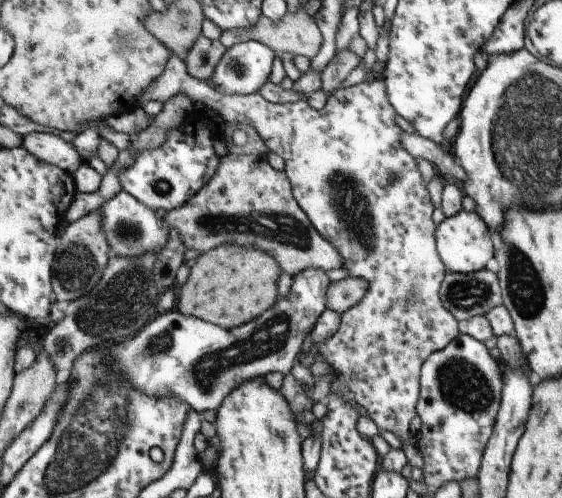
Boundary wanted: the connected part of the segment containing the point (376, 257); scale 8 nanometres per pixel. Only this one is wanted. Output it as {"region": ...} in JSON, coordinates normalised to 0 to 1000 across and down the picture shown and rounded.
{"region":[[[301,104],[301,112],[290,139],[290,145],[254,181],[247,191],[247,201],[251,207],[265,205],[265,201],[286,205],[297,205],[299,197],[313,189],[326,189],[345,209],[354,209],[365,213],[367,219],[372,219],[375,227],[381,227],[393,245],[407,245],[407,249],[447,249],[450,261],[461,269],[461,277],[468,281],[472,293],[475,293],[480,305],[486,305],[496,313],[505,325],[505,347],[514,363],[518,386],[525,406],[546,432],[550,446],[557,452],[557,458],[571,472],[571,478],[589,486],[596,494],[596,502],[603,506],[607,514],[607,538],[617,544],[617,558],[637,558],[649,560],[649,590],[642,596],[642,602],[621,618],[617,627],[603,633],[605,645],[600,665],[587,677],[571,687],[571,691],[557,691],[552,703],[546,703],[543,711],[536,711],[528,723],[532,729],[548,735],[557,727],[560,711],[571,715],[578,727],[596,743],[594,751],[607,755],[614,775],[625,787],[625,799],[632,805],[633,813],[646,817],[653,829],[653,835],[667,849],[667,855],[674,865],[692,865],[699,876],[706,876],[714,884],[714,904],[721,912],[722,928],[730,936],[753,940],[753,924],[749,912],[746,912],[746,902],[740,900],[740,873],[728,869],[724,855],[728,855],[728,843],[738,833],[738,811],[744,801],[746,787],[746,757],[747,757],[747,735],[753,731],[753,725],[776,703],[795,695],[799,687],[804,687],[817,673],[817,663],[813,661],[813,645],[788,614],[785,614],[785,604],[779,596],[779,582],[785,564],[794,548],[794,538],[785,526],[774,494],[774,454],[767,444],[767,426],[770,424],[770,412],[763,402],[763,390],[760,390],[760,380],[753,361],[749,361],[749,349],[738,317],[731,309],[724,309],[724,303],[710,289],[710,277],[717,269],[717,261],[706,253],[701,243],[701,233],[706,231],[699,213],[692,209],[689,201],[689,189],[685,185],[685,173],[680,159],[665,159],[664,163],[646,161],[641,167],[630,169],[623,175],[610,179],[598,179],[589,191],[580,197],[578,209],[571,221],[557,221],[544,203],[525,203],[518,207],[505,209],[484,209],[468,199],[461,187],[441,189],[436,193],[407,193],[406,189],[397,189],[390,181],[379,181],[372,175],[368,167],[354,165],[347,157],[340,157],[333,143],[329,141],[327,120],[311,112],[308,104]]]}

